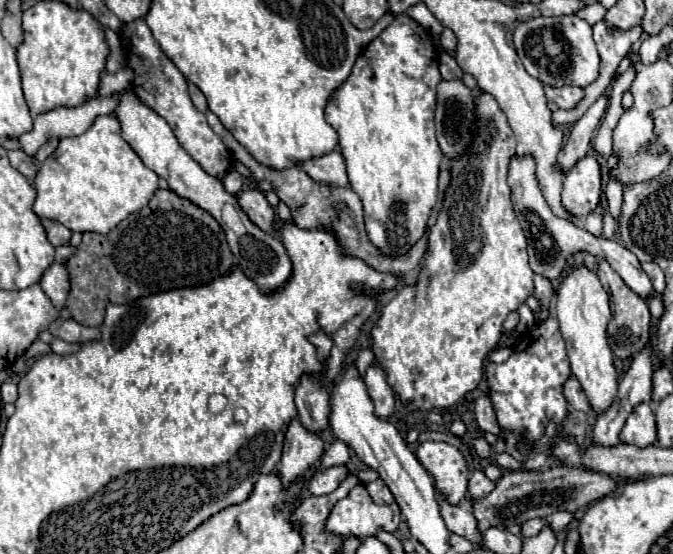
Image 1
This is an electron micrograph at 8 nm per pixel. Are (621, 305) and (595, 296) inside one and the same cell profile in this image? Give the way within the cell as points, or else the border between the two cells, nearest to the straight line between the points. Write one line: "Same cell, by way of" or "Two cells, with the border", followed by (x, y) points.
Two cells, with the border (595, 271), (600, 278), (603, 288), (609, 293), (612, 318), (607, 328), (607, 334), (608, 343), (615, 357)

